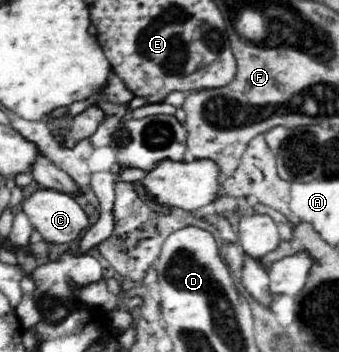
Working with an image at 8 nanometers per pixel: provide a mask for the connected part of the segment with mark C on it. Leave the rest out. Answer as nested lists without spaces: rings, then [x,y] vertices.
[[[35,190],[23,200],[23,212],[49,244],[69,244],[89,228],[85,210],[69,194],[57,190]]]

